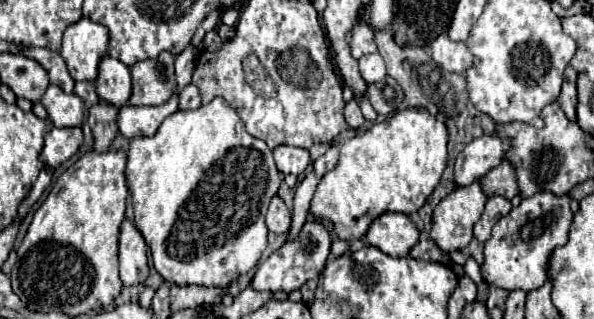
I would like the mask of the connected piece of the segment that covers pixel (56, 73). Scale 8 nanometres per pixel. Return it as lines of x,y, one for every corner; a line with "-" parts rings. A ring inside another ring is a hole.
29,48
29,50
23,50
23,54
37,60
47,70
51,84
63,88
65,92
73,92
75,80
71,78
71,74
65,66
65,60
61,58
59,52
53,52
53,50
47,50
47,48

